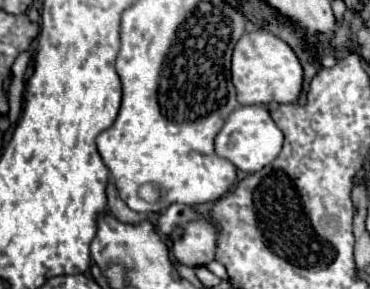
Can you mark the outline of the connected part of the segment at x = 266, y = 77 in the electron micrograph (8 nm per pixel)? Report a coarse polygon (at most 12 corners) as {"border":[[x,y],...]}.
{"border":[[264,30],[232,54],[240,104],[290,104],[302,92],[294,50]]}

